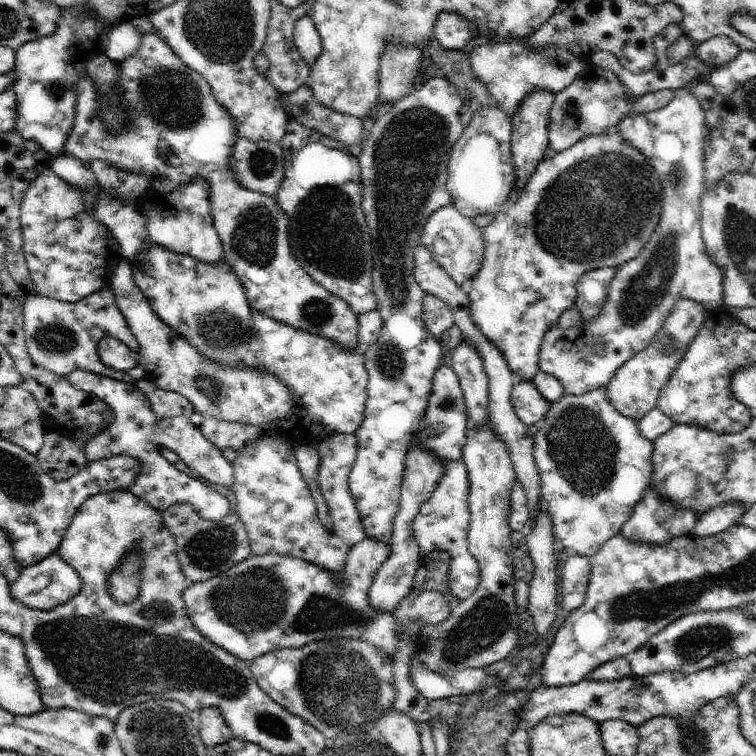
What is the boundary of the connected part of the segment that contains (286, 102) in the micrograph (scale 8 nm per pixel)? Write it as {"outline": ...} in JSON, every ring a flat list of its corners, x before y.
{"outline":[[306,83,292,94,280,93,278,96,288,114,289,120,296,119,312,130,317,130,330,138,341,140,346,146,361,144,364,136,362,119,334,112,314,98,310,86]]}

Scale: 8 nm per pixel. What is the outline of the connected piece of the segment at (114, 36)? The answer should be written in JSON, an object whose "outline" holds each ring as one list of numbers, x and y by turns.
{"outline":[[121,22,120,26,114,26,108,34,108,42,104,44,106,55,116,62,126,62,138,52,144,34,146,32,129,22]]}

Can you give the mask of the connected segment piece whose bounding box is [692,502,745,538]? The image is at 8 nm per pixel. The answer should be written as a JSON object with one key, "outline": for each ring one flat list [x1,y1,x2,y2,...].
{"outline":[[732,502,714,506,706,514,697,515,696,526,694,526,692,533,704,538,720,534,729,526,740,523,740,518,744,512,744,506,738,506]]}

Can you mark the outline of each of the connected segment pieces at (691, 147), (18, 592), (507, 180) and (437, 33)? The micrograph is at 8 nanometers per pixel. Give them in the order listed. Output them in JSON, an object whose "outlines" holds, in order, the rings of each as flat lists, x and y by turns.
{"outlines":[[[712,72,708,76,696,78,684,88,676,88,670,104,660,110,646,114,630,114,622,118,622,122,617,126,620,138,636,150,640,150,646,162,658,174,660,186,662,186,662,214,660,214,660,222,656,230,638,256,621,264,617,269,610,282,610,292,606,298,606,306,602,308,602,314,594,318,592,322,581,322,570,330,562,330,560,327,552,328,542,338,538,368,558,378,566,394,580,396,597,388,606,388,618,368,650,344,650,340,660,330,662,322,670,316,670,312,674,310,674,304,680,298,692,298,710,311,720,309,725,304,722,288,724,274,722,274,722,268,710,262,701,232,700,196,705,191,703,185,705,184,706,144,708,144,710,130,706,126,701,98,690,92,695,84,702,83,710,76]],[[57,553,50,554,38,564,26,567,16,582,10,583,10,593,14,600,20,604,34,608,34,610,52,610,57,606,66,604,82,590,82,578,62,557]],[[484,108,475,112,449,154,446,186,452,194,456,210,470,218,480,214,496,214,514,190,518,176,512,153,512,122,510,116,498,108]],[[446,10,438,14,433,28,433,37,450,50,469,49,468,42,472,41,473,26,456,14,453,10]]]}

